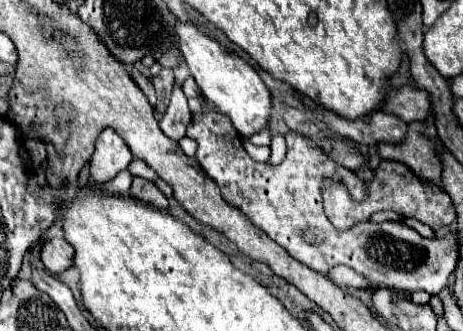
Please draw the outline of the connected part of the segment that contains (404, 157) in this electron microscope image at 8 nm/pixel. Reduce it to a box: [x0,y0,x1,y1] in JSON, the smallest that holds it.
[379,119,443,189]

